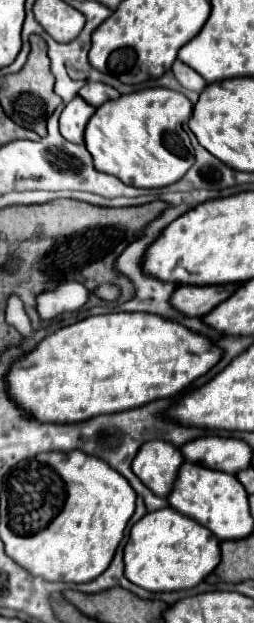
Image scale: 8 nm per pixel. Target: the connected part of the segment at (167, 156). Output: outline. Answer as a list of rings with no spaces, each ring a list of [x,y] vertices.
[[[151,87],[151,89],[141,89],[129,95],[121,95],[117,101],[109,101],[97,107],[95,115],[85,127],[85,147],[93,157],[95,169],[101,173],[115,175],[127,185],[145,187],[145,189],[167,187],[179,181],[193,165],[193,147],[191,147],[187,131],[183,129],[183,125],[191,117],[191,111],[193,111],[193,105],[183,93],[163,89],[163,87]]]

